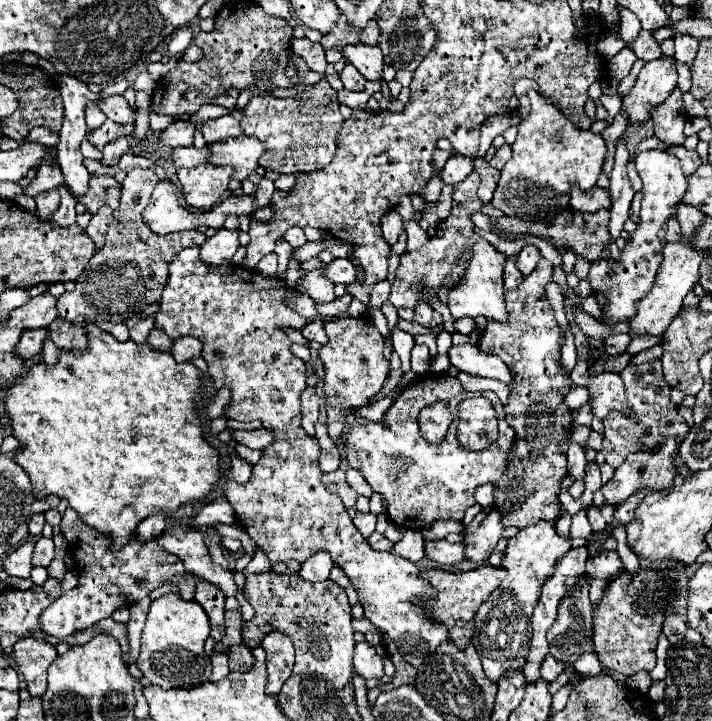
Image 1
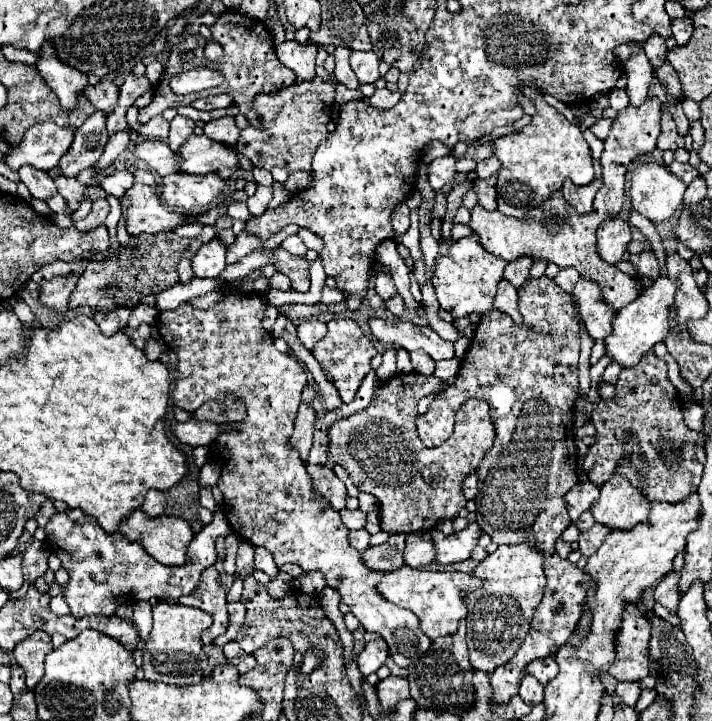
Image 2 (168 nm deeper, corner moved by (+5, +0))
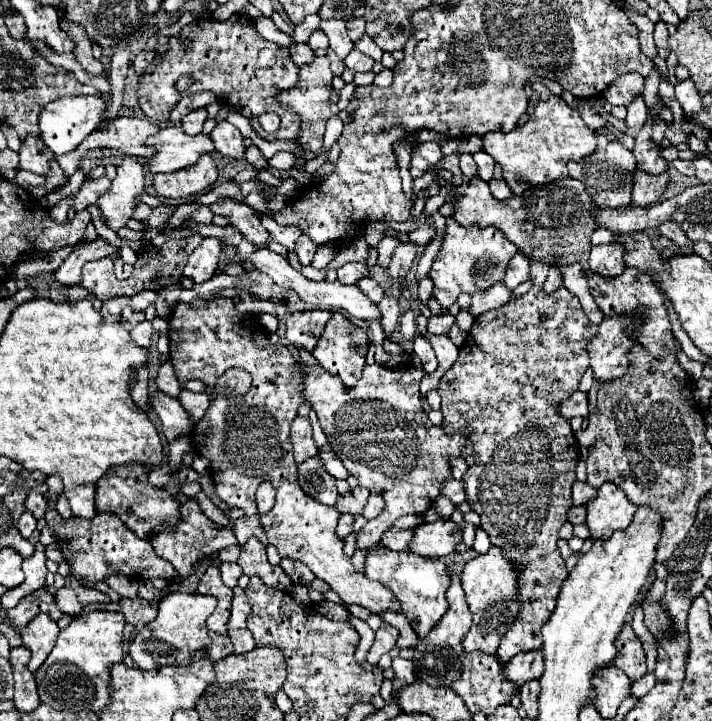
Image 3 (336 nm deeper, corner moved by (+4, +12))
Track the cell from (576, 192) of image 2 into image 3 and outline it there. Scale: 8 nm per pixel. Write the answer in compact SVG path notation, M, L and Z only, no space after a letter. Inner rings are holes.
M609 142L605 150L595 150L593 156L587 156L585 160L571 164L571 176L579 178L585 184L585 190L591 196L591 202L599 208L629 206L631 204L631 190L633 190L633 182L635 182L635 172L637 172L635 156L619 142Z

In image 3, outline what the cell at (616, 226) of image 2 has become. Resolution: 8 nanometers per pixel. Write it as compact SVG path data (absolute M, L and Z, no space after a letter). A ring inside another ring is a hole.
M611 242L611 244L603 244L603 246L593 246L591 256L589 256L589 268L603 278L619 276L625 270L621 244Z

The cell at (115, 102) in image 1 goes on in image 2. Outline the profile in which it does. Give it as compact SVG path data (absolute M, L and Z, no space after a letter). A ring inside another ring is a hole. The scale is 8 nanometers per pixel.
M100 80L96 86L86 86L84 94L100 112L110 114L118 104L118 86L112 80Z

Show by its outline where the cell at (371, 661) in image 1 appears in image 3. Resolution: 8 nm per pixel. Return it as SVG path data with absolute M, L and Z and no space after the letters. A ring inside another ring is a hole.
M381 624L381 628L375 632L375 642L367 654L367 662L371 666L375 666L379 662L379 658L387 652L391 652L395 648L395 642L399 638L399 630L389 626L389 624Z

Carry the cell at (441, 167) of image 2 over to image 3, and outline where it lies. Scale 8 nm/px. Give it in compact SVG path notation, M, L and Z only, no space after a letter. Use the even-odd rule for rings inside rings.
M421 142L411 152L411 172L413 172L413 178L417 178L423 172L427 172L441 158L443 158L443 154L441 154L441 148L439 148L437 142Z

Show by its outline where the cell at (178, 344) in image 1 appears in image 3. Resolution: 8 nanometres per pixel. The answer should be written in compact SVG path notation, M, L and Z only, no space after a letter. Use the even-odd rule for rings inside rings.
M145 320L141 324L137 324L133 330L131 330L131 338L137 346L141 348L149 348L151 346L151 336L153 336L153 328L151 328L151 322Z

